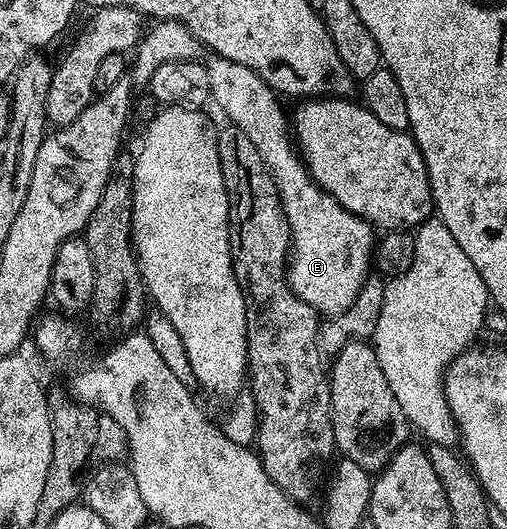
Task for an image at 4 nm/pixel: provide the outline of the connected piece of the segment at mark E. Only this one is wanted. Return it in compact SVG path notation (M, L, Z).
M217 55L210 59L205 64L211 87L210 99L231 119L228 121L234 127L249 134L261 158L265 158L265 166L279 190L291 231L287 280L292 290L324 317L349 310L357 294L361 294L363 281L372 271L373 257L377 252L376 229L368 220L345 210L337 198L315 183L293 143L288 113L286 116L282 106L275 101L275 89L270 88L249 66L229 62Z

